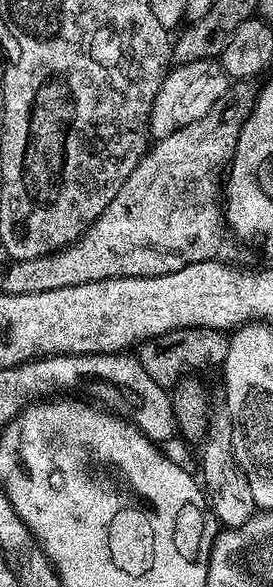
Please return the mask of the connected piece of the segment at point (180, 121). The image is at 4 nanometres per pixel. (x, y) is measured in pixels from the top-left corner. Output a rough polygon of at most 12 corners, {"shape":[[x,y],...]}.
{"shape":[[220,62],[174,66],[149,114],[154,140],[199,121],[231,85]]}

